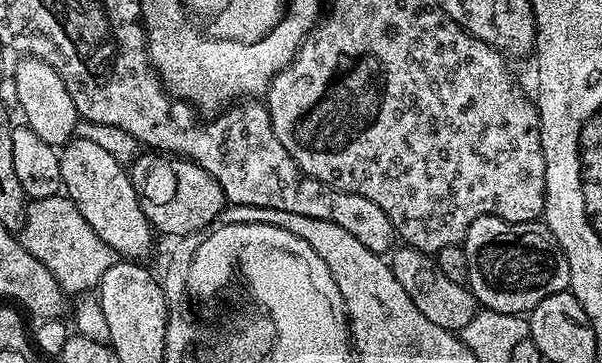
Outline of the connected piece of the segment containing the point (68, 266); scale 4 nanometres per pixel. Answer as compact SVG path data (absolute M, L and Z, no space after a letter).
M60 193L49 199L29 202L24 230L19 232L18 238L31 255L38 257L38 261L54 273L58 285L72 297L99 288L102 273L106 273L106 269L110 269L110 265L118 259L110 245L102 241L90 225L86 225L86 217L78 213L71 199Z

